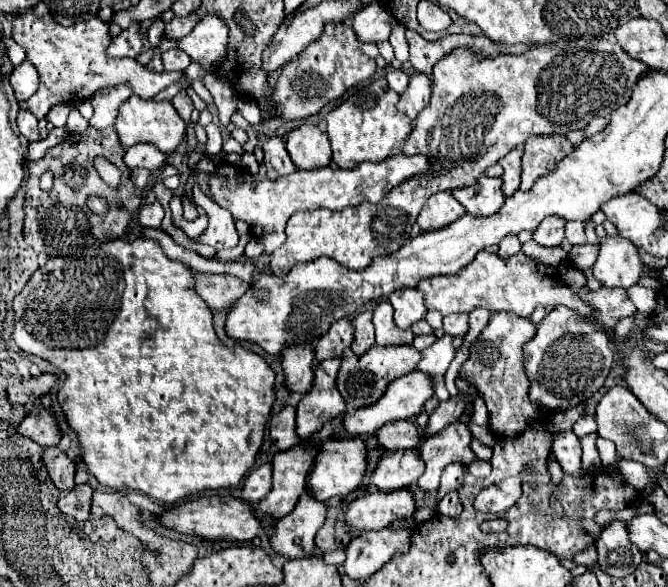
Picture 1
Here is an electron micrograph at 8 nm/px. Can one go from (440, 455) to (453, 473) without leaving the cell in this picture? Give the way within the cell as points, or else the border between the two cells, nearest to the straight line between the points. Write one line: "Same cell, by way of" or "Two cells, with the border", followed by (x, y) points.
Two cells, with the border (435, 494), (437, 490), (440, 488), (441, 474), (443, 470), (449, 464), (455, 462), (463, 464)

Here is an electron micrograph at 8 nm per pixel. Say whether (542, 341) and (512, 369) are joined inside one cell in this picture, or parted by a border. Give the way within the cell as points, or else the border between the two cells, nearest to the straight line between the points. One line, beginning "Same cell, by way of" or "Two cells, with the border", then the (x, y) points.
Two cells, with the border (537, 326), (534, 337), (523, 346), (523, 366), (529, 383), (527, 398), (550, 415)

